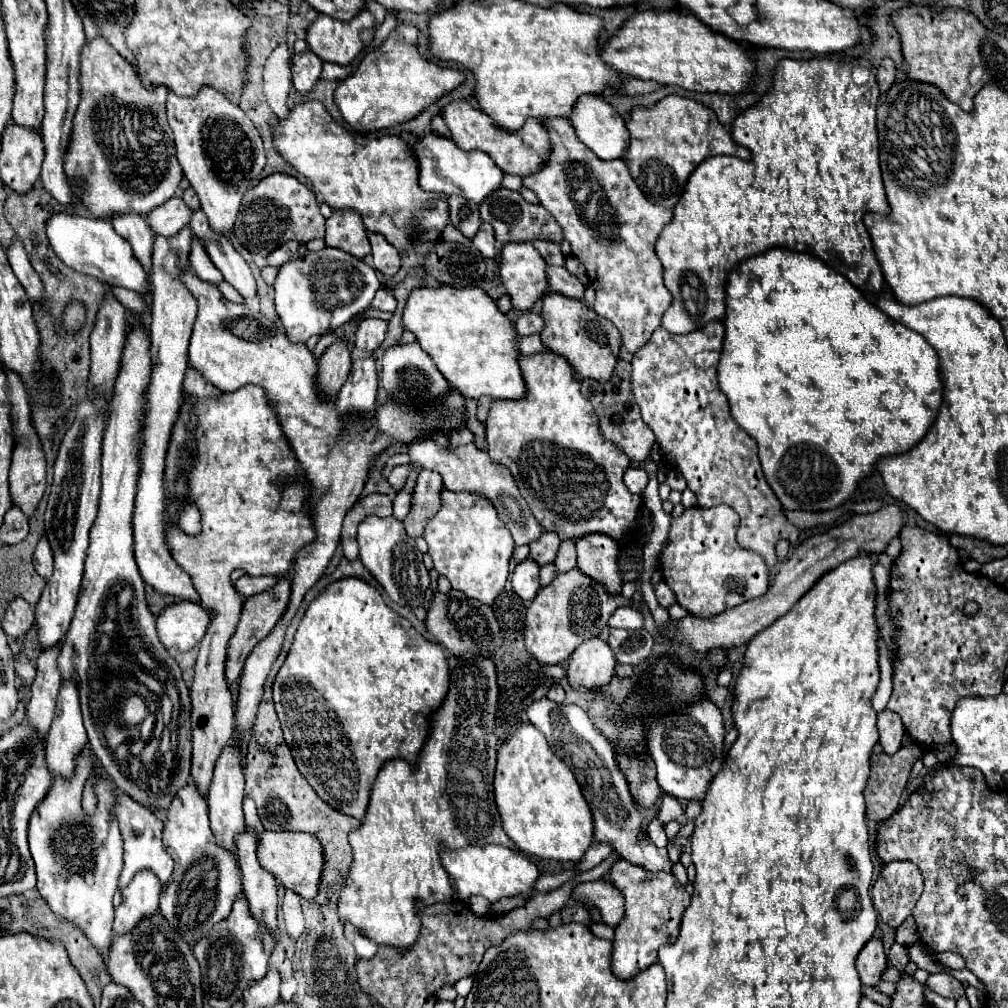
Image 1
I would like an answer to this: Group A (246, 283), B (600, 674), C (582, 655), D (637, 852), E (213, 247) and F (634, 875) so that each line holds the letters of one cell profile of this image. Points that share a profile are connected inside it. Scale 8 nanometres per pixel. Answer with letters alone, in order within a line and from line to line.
A E
B C
D
F

